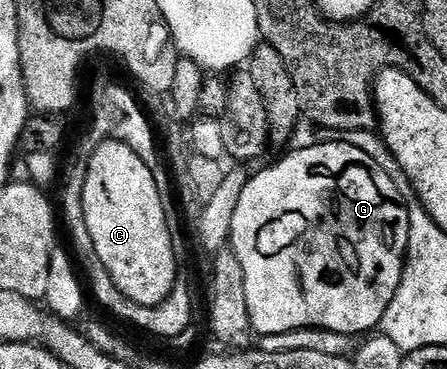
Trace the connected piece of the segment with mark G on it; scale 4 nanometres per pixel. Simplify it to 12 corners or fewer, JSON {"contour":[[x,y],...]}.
{"contour":[[313,144],[239,194],[257,336],[372,333],[409,210],[371,154]]}

